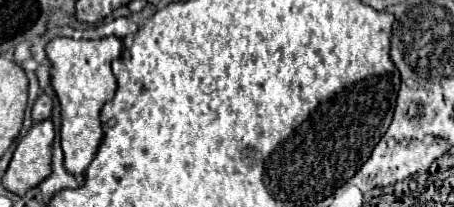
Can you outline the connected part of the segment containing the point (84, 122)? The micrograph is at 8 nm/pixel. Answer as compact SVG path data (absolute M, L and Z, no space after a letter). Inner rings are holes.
M54 38L46 46L48 58L52 62L52 86L62 104L62 150L64 166L70 174L82 174L94 160L98 146L104 138L100 110L106 102L114 98L116 76L112 72L112 60L122 54L122 42L118 38L100 40L72 40Z

